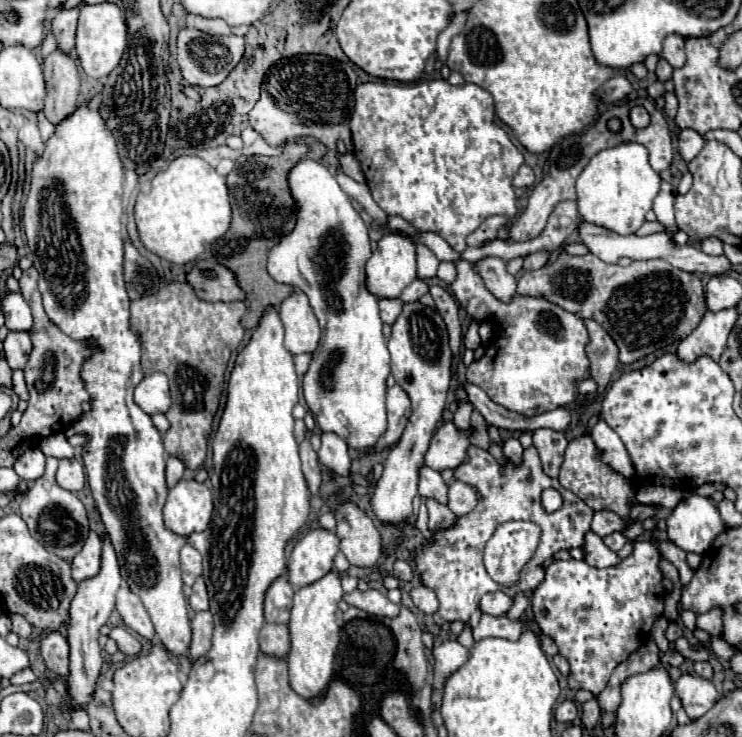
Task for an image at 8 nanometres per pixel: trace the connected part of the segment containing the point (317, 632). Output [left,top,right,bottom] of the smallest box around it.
[287,571,343,699]

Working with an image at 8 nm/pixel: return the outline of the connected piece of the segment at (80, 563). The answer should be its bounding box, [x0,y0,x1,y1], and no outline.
[71,531,101,581]

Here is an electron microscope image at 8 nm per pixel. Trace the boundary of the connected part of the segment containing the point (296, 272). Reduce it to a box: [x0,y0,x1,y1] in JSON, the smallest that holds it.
[267,159,389,449]

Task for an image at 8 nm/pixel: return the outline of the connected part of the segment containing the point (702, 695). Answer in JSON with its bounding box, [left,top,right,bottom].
[677,675,717,719]

